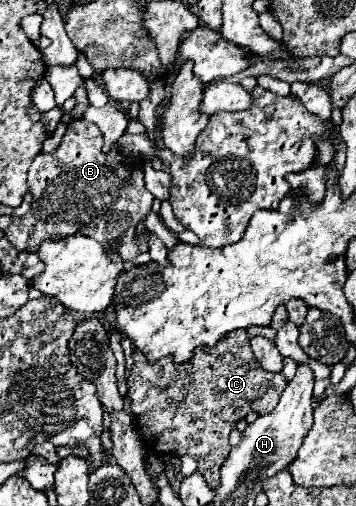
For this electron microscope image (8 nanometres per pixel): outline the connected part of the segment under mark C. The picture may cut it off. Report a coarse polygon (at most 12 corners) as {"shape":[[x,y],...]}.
{"shape":[[246,331],[186,363],[132,353],[130,409],[152,455],[220,483],[240,419],[286,379]]}

